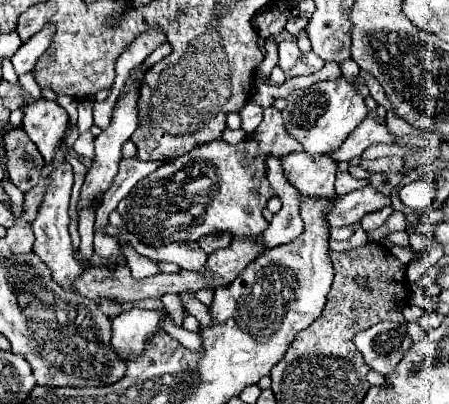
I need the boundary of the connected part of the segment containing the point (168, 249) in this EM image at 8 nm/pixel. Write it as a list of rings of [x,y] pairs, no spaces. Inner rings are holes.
[[[126,228],[122,230],[126,240],[134,246],[134,250],[140,256],[146,256],[150,260],[162,260],[162,262],[174,262],[180,268],[192,270],[192,272],[206,272],[206,252],[200,248],[194,248],[196,244],[168,244],[164,248],[150,248],[138,240],[134,240],[134,236],[130,236],[126,232]]]

